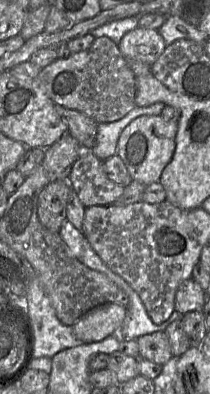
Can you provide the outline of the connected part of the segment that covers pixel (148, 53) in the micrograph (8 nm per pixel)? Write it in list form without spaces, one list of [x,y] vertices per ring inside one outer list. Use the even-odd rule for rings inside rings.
[[[137,27],[126,33],[118,46],[126,60],[138,60],[151,66],[167,44],[158,30]]]

